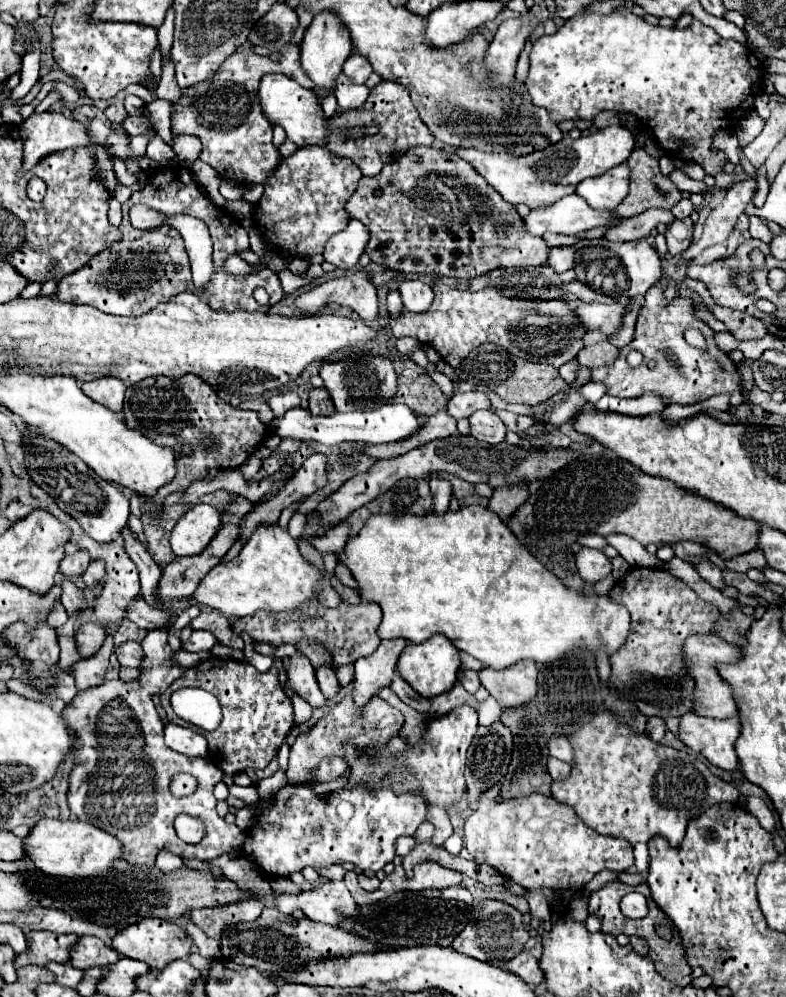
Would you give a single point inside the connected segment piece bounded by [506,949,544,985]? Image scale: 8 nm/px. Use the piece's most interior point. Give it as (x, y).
(525, 965)

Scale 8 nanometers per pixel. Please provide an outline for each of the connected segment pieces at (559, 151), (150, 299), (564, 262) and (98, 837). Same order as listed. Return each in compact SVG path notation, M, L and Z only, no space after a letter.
M610 125L598 129L592 135L582 135L578 139L564 137L560 143L534 151L528 155L512 155L510 151L478 151L464 147L446 147L448 151L464 157L472 167L492 185L508 203L526 203L528 207L548 205L564 195L574 193L574 187L586 177L598 177L608 169L624 163L634 151L634 135L624 125Z
M128 221L128 225L124 225L128 231L122 233L122 223L118 229L122 237L108 251L94 255L94 259L80 267L80 271L74 271L72 275L66 275L62 281L58 281L56 299L92 305L112 315L140 317L142 313L152 311L156 305L174 299L182 291L198 293L192 285L184 239L174 227L166 223L142 231L132 227Z
M552 247L548 251L548 265L556 273L572 269L572 265L574 265L574 249L572 247Z
M40 819L26 837L26 851L34 865L54 877L96 877L114 867L120 859L120 841L84 821L62 821L62 819Z

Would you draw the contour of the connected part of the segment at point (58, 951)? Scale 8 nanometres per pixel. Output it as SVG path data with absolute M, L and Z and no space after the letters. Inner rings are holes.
M36 931L34 935L30 933L28 937L28 949L16 955L14 961L16 969L26 965L48 965L50 961L58 961L58 963L70 961L70 949L78 941L78 935L58 935L50 931Z

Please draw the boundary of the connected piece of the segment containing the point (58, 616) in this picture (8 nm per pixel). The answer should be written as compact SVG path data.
M56 601L56 607L54 607L54 609L50 611L50 615L48 615L48 623L50 623L50 625L64 625L66 619L68 619L66 609L62 607L60 601Z

